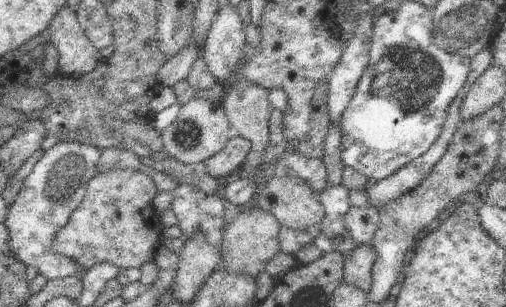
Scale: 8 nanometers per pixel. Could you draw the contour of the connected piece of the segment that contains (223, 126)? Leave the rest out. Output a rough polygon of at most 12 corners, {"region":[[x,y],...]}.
{"region":[[196,97],[160,134],[168,158],[205,162],[233,131],[221,101]]}

